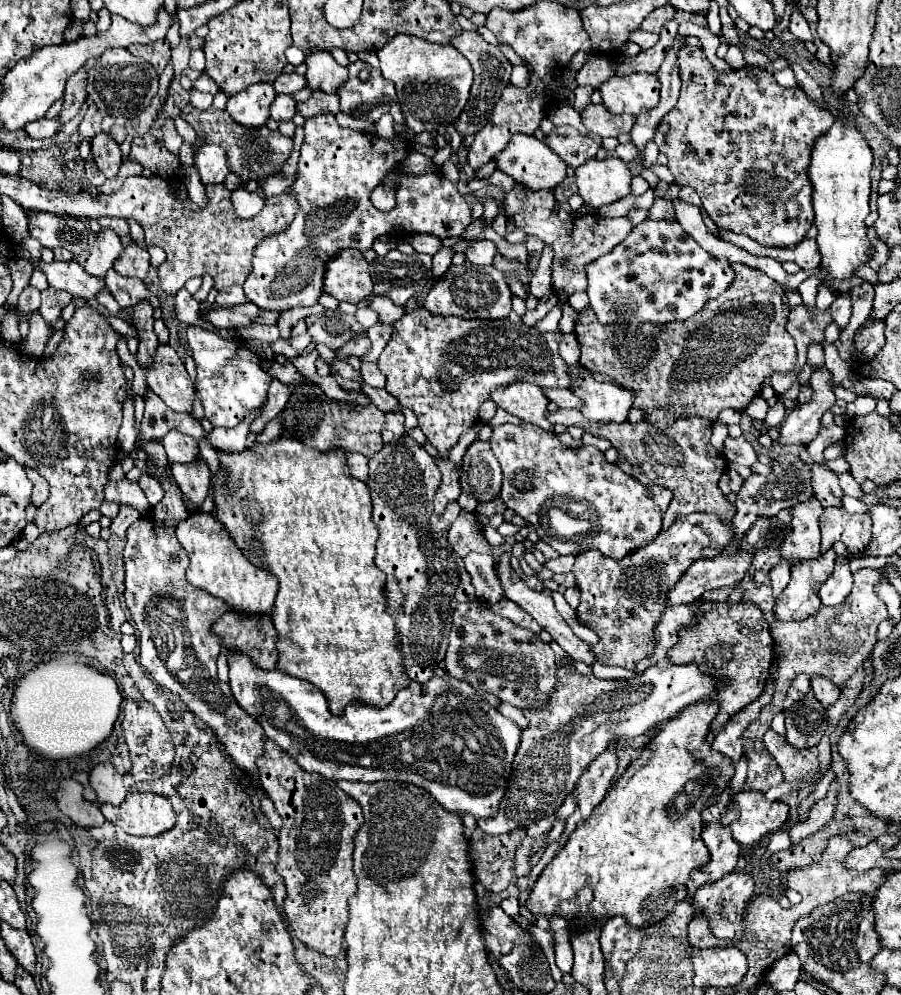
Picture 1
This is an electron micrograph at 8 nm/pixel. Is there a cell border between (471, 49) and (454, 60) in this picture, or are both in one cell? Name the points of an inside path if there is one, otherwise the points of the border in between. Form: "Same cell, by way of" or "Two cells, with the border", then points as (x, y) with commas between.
Two cells, with the border (451, 43), (469, 60), (474, 72), (474, 82), (470, 89), (467, 105), (463, 108), (461, 115), (454, 124)

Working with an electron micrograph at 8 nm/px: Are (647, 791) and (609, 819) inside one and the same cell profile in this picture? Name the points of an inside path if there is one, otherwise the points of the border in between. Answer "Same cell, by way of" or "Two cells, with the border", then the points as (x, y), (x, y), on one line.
Same cell, by way of (625, 796)

